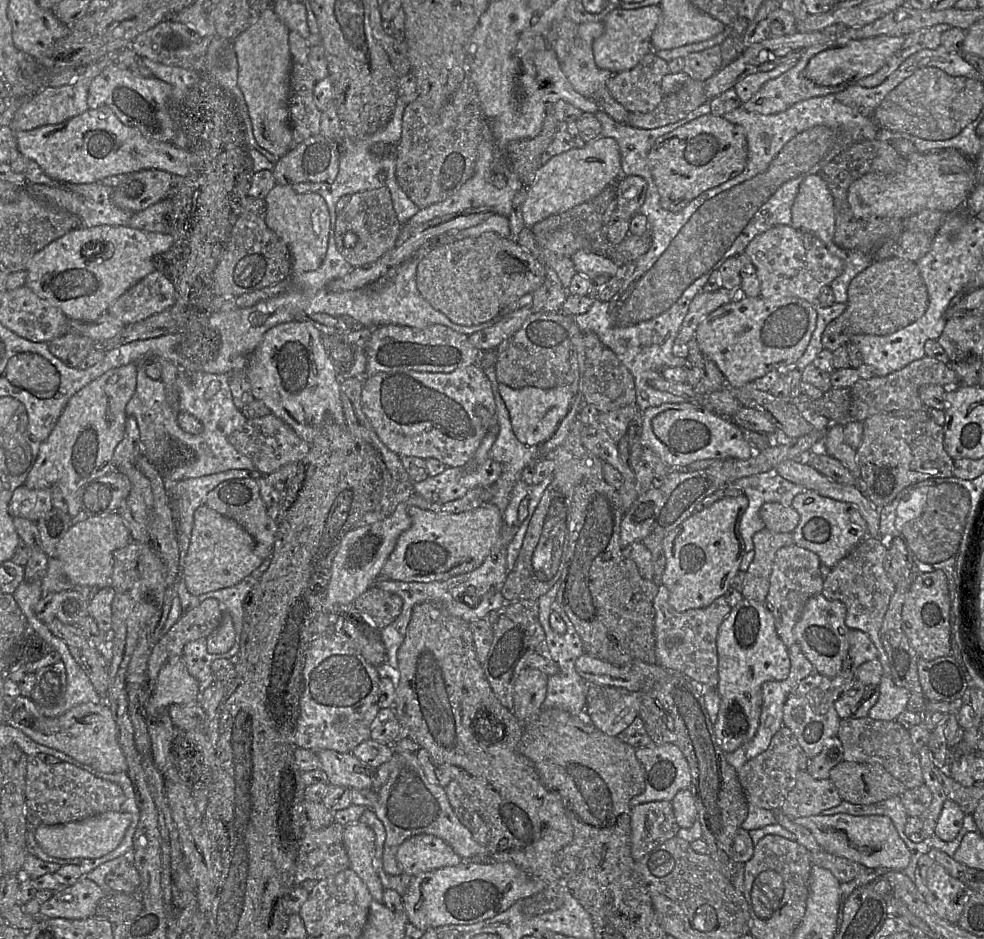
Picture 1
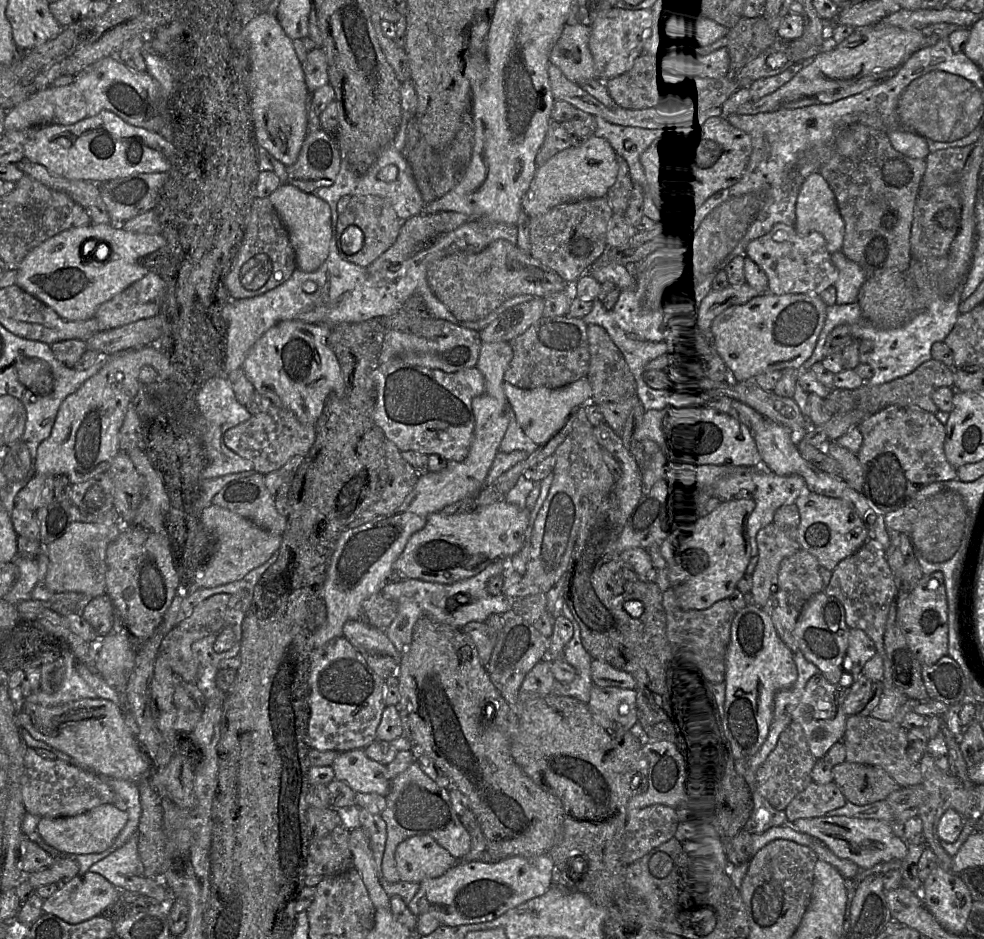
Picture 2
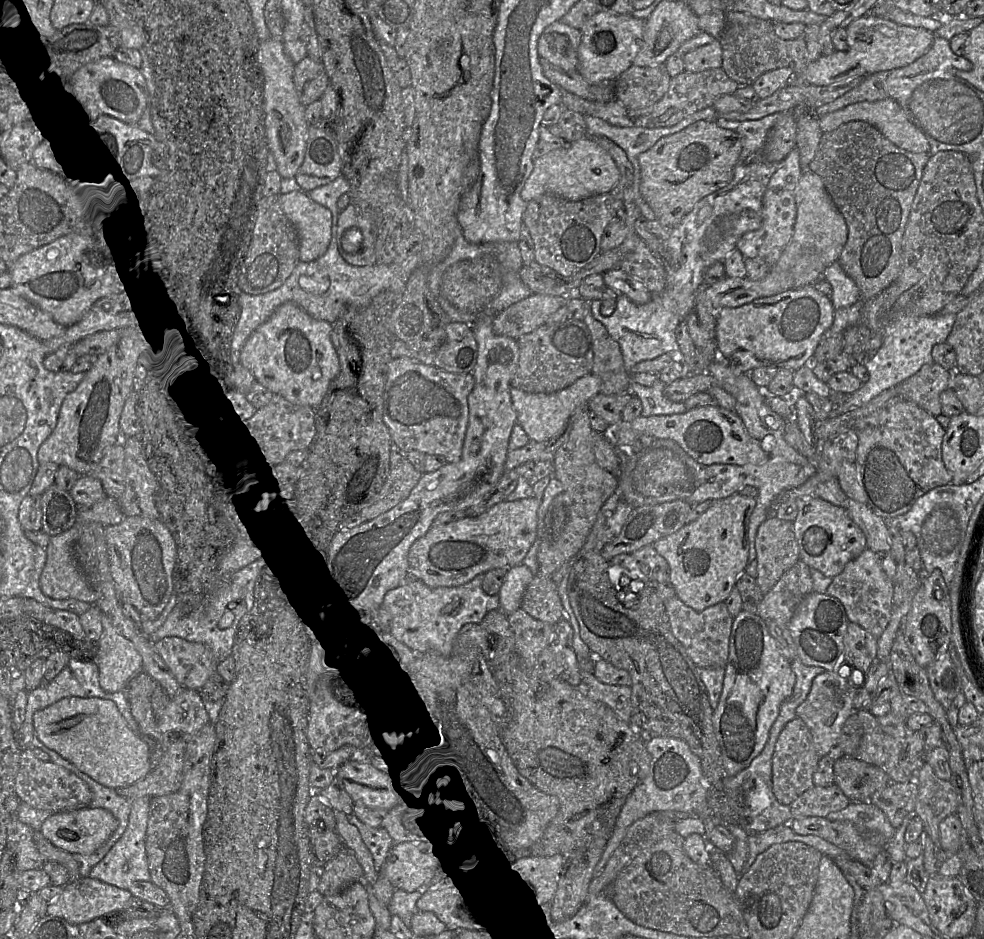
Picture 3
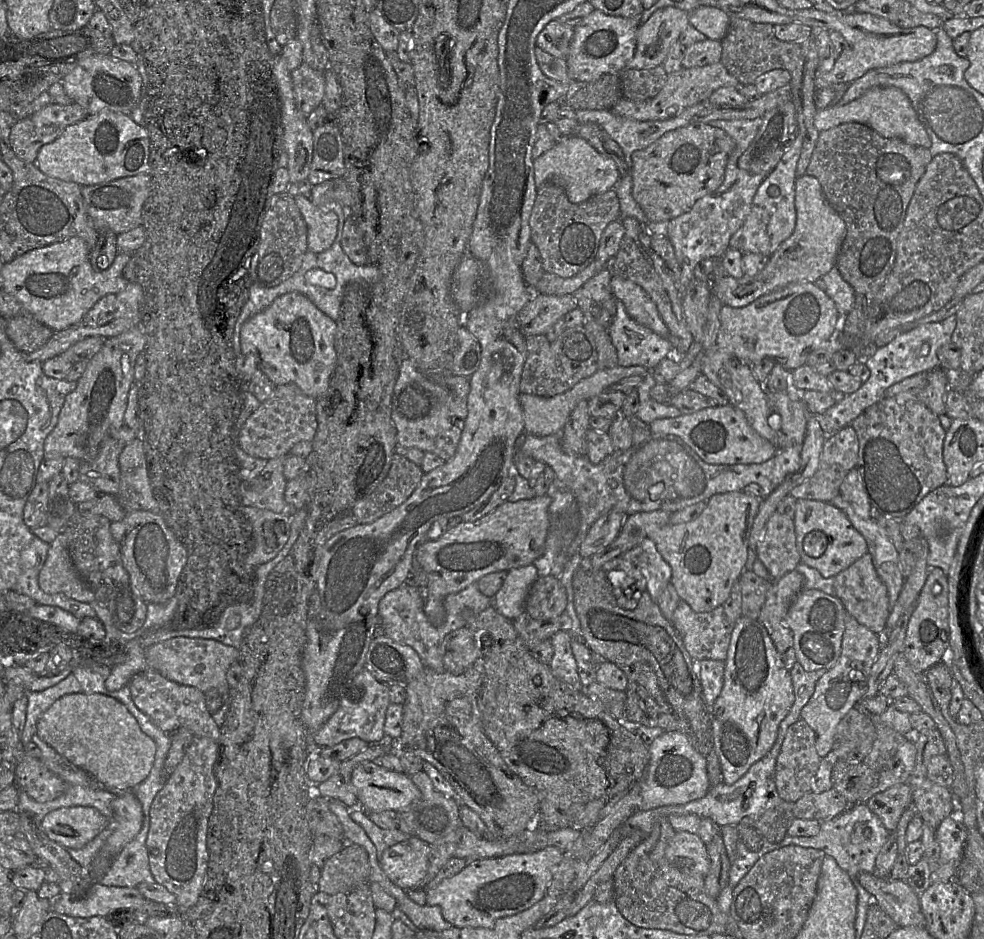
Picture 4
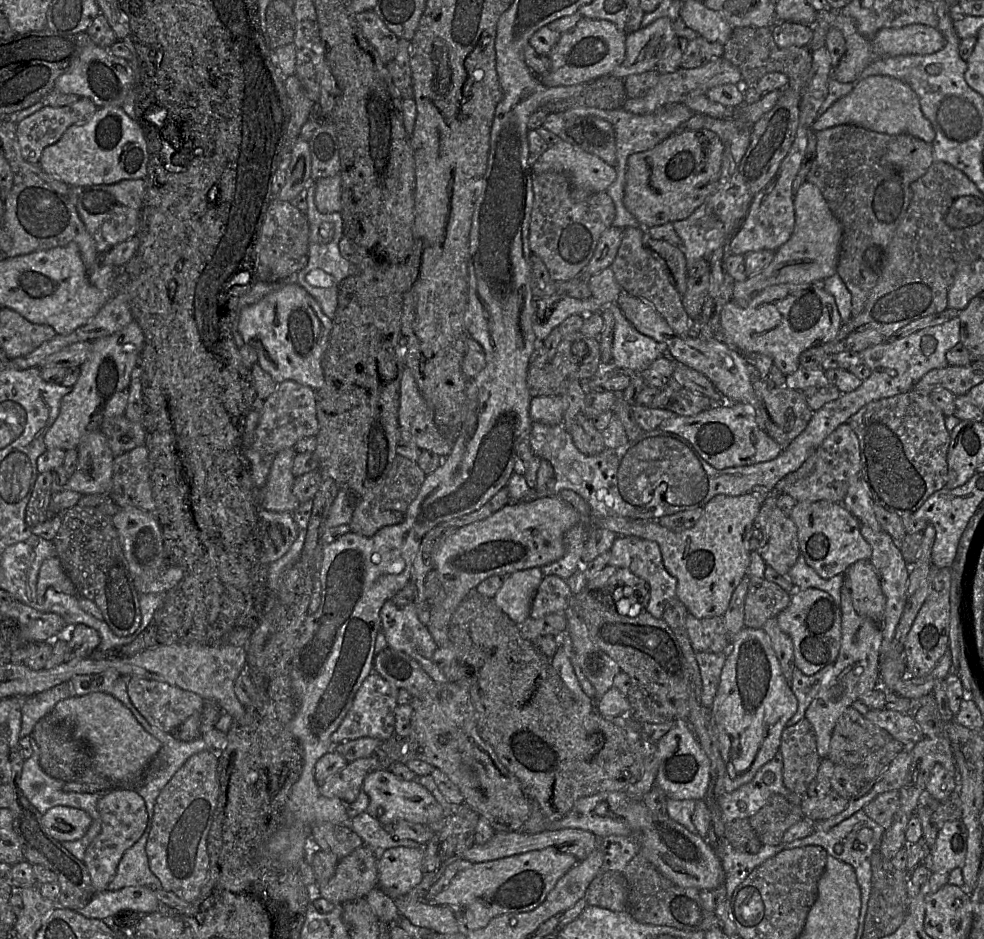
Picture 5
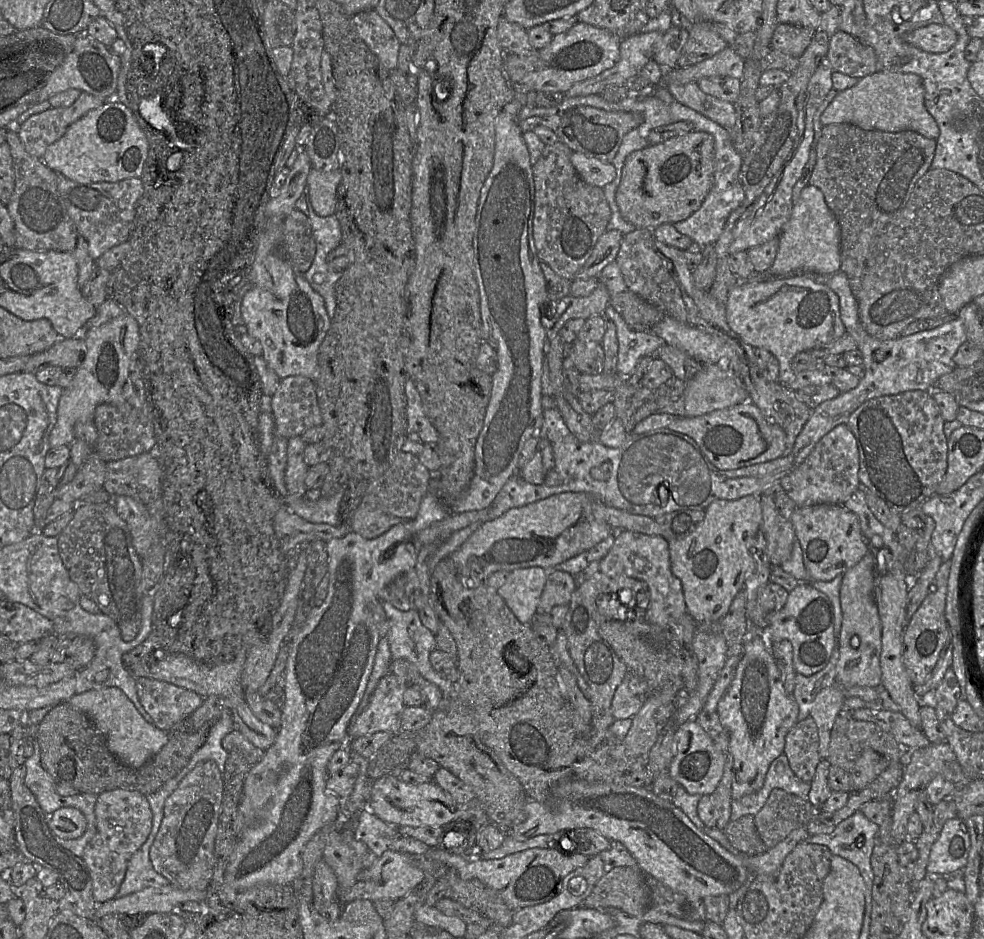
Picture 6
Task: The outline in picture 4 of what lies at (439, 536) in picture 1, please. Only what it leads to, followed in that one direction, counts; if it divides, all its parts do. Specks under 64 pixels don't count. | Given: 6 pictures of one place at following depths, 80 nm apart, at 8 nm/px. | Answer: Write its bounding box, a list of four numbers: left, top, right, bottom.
[414,495,551,627]

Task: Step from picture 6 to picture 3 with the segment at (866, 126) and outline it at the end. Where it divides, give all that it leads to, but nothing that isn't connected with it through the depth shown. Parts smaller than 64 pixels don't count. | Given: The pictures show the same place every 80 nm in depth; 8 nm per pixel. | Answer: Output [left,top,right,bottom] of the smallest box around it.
[819,98,930,153]

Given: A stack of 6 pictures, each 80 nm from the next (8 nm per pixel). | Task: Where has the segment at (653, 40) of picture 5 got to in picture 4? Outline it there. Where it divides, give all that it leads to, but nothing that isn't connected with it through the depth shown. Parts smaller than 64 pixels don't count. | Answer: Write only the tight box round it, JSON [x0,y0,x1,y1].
[626,6,689,69]

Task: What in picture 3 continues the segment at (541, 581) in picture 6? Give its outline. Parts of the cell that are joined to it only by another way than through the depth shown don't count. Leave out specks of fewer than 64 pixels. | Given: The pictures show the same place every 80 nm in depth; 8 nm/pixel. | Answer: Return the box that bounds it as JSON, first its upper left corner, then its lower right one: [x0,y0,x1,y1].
[498,565,534,615]

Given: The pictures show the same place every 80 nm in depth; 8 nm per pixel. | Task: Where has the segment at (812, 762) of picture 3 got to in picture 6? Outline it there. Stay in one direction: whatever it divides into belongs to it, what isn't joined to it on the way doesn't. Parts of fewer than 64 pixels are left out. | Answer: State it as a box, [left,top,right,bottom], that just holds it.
[783,717,821,782]

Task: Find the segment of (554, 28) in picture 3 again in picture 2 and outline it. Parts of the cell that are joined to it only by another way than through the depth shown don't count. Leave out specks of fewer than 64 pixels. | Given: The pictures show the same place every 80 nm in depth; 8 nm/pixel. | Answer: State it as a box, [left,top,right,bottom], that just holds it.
[549,24,597,84]

